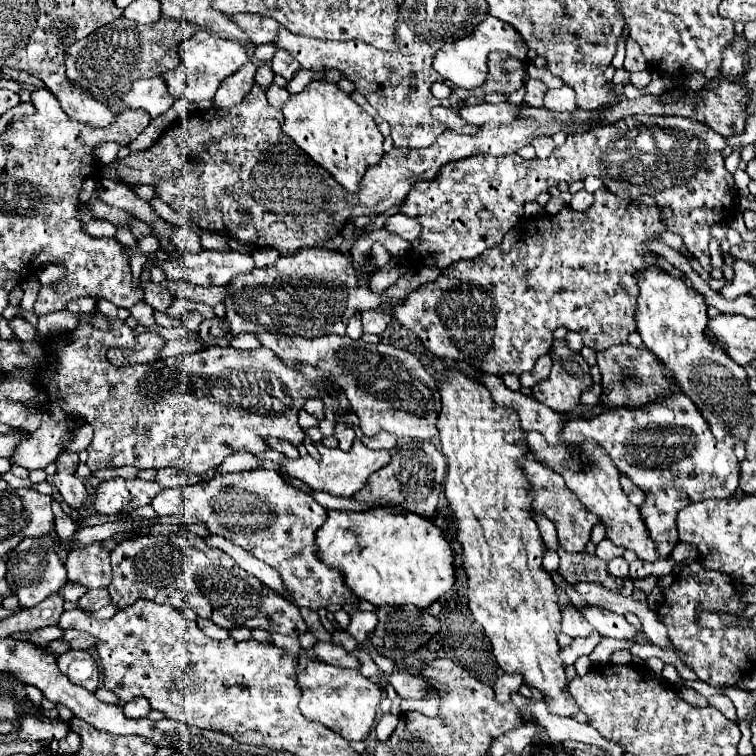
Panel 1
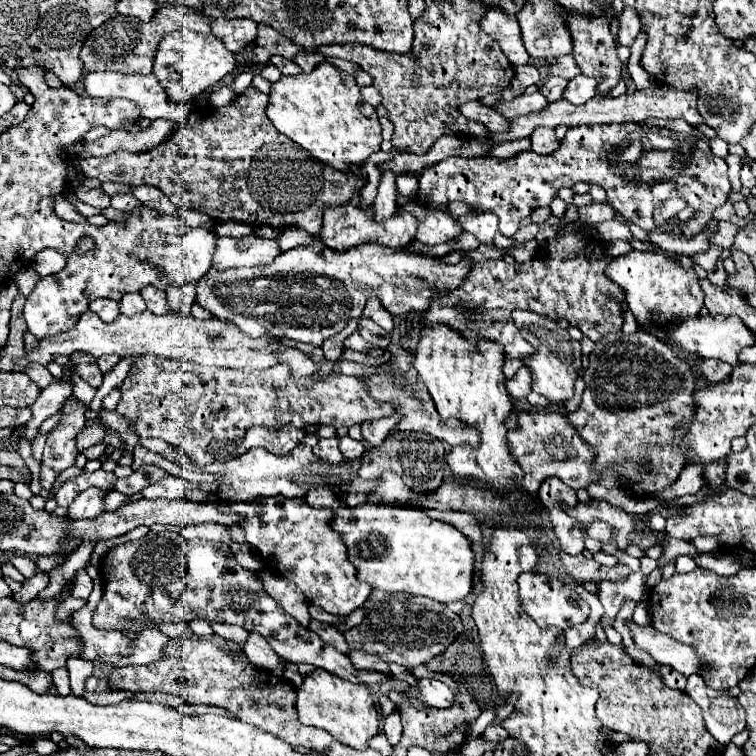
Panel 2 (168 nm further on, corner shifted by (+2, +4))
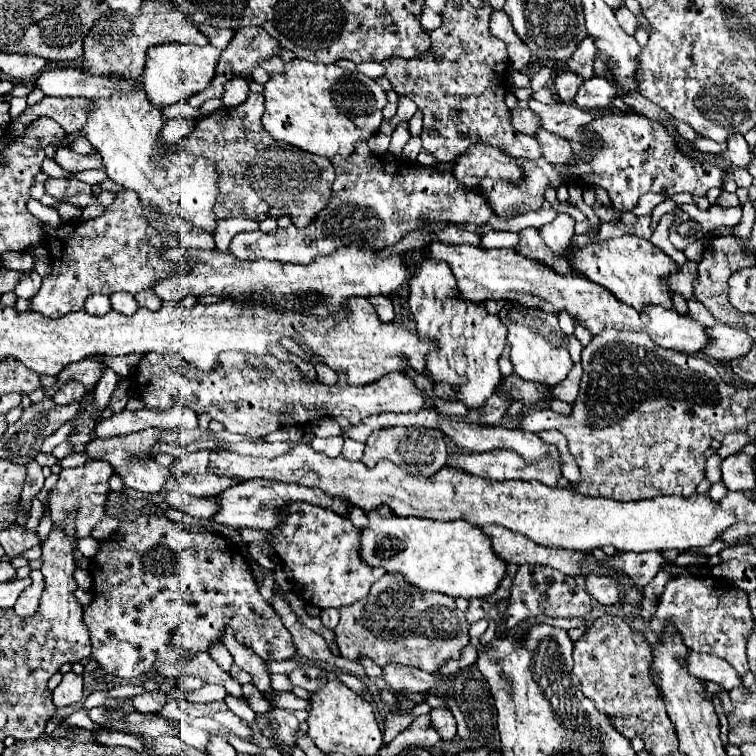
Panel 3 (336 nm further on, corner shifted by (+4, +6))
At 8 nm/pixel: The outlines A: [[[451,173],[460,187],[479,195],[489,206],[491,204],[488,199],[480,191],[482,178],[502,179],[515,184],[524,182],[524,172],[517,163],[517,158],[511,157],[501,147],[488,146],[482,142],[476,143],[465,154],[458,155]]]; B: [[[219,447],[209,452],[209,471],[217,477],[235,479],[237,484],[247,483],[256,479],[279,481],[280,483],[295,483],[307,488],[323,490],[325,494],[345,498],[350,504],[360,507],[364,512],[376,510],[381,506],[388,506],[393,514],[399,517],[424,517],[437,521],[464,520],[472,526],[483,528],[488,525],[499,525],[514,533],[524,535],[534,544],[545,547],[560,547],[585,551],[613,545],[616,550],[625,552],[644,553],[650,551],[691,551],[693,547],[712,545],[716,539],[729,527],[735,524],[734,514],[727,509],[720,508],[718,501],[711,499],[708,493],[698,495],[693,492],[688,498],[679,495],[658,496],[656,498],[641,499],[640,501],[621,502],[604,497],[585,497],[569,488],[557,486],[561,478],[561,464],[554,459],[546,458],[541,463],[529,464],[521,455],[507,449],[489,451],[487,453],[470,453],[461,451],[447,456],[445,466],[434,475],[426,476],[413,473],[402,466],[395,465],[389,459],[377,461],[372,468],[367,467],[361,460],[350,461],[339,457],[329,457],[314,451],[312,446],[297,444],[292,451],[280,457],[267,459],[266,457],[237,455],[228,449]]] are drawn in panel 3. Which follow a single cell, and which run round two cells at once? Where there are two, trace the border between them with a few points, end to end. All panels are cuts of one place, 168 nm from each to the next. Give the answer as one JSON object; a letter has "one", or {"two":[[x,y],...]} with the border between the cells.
{"A":"one","B":{"two":[[444,466],[495,480],[536,480],[549,486],[556,486]]}}

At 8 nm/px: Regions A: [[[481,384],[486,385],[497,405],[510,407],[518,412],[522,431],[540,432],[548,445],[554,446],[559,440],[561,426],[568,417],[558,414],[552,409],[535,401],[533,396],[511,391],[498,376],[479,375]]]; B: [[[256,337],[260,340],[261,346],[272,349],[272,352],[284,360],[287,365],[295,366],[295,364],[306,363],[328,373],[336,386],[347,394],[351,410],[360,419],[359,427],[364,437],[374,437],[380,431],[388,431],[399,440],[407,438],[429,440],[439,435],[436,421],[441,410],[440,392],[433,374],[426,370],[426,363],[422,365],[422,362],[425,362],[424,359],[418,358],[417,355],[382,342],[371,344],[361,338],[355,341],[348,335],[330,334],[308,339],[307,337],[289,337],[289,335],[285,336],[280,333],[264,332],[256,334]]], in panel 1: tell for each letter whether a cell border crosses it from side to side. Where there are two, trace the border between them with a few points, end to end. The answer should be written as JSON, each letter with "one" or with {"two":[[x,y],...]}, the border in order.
{"A":"one","B":"one"}

